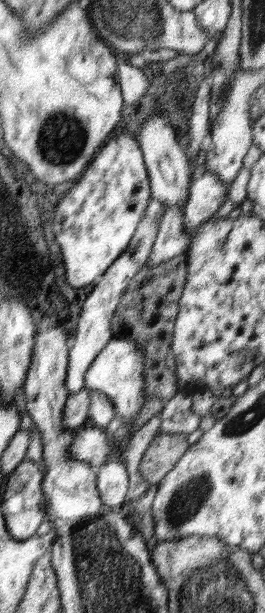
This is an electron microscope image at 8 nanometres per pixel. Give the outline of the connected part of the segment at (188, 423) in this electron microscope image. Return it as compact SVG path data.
M178 391L168 399L159 415L161 417L160 433L189 435L198 430L202 418L195 415L191 407L191 395L184 391Z

